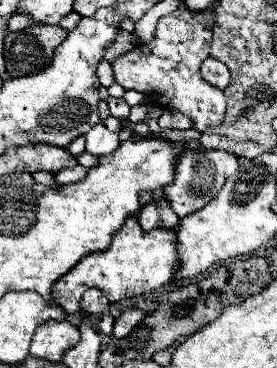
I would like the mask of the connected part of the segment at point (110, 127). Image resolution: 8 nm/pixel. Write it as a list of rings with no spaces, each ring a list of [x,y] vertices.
[[[107,117],[95,125],[87,133],[87,153],[91,155],[109,155],[119,147],[119,133],[121,133],[121,119]]]

